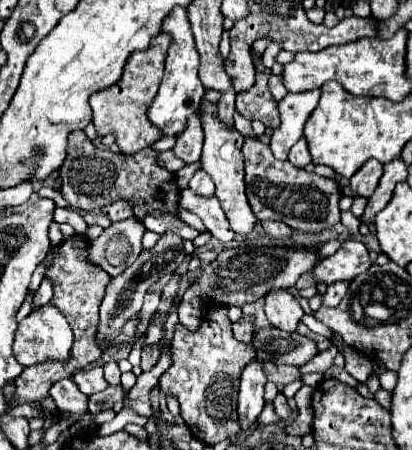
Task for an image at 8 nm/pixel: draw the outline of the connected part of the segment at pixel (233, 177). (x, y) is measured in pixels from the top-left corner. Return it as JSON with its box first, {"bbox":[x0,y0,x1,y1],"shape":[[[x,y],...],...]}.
{"bbox":[200,101,258,235],"shape":[[[202,101],[200,111],[202,111],[202,127],[204,127],[204,135],[206,135],[204,149],[202,149],[202,159],[200,159],[202,161],[202,169],[212,177],[212,181],[216,185],[220,205],[222,205],[228,221],[230,221],[232,231],[236,231],[240,235],[248,235],[248,233],[254,231],[258,219],[252,213],[252,207],[248,205],[248,197],[246,197],[244,157],[242,157],[242,151],[240,151],[242,143],[244,143],[244,137],[236,129],[230,129],[224,123],[218,121],[214,103]]]}

